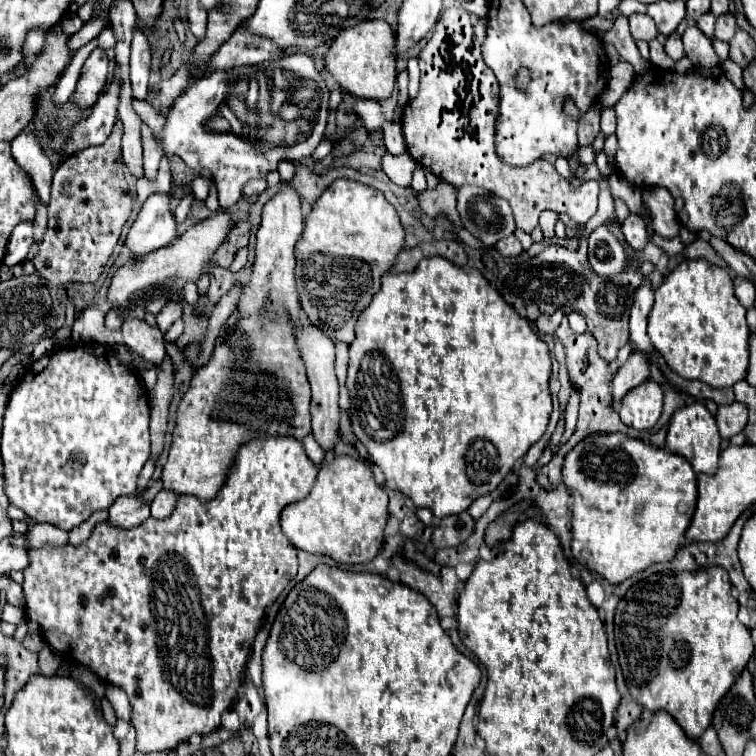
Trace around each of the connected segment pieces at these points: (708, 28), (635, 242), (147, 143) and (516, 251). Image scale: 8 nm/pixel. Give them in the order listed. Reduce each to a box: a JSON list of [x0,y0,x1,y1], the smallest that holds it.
[[696,11,716,37],[622,215,648,251],[140,125,160,179],[496,235,524,257]]

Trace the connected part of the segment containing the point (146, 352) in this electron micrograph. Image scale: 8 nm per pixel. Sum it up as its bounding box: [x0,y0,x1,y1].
[122,315,166,365]

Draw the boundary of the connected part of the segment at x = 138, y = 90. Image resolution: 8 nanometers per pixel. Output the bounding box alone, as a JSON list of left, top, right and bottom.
[130,29,150,101]

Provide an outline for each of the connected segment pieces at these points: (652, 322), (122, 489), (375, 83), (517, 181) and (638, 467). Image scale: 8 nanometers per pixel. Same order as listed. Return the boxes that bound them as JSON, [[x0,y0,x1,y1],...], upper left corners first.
[[648,259,750,387],[2,345,150,531],[326,21,396,101],[486,159,598,233],[564,433,698,585]]

